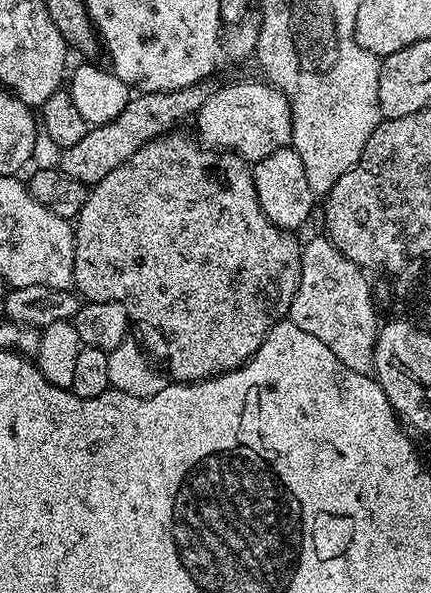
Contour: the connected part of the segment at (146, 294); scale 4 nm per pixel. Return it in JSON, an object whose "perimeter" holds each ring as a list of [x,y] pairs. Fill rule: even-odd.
{"perimeter":[[[168,132],[149,140],[139,151],[133,153],[127,162],[90,187],[79,217],[73,222],[73,286],[86,301],[119,302],[126,308],[127,317],[132,323],[144,322],[145,325],[160,330],[168,348],[171,349],[171,374],[175,377],[172,379],[185,383],[213,378],[217,374],[228,374],[238,366],[244,366],[255,355],[257,348],[261,348],[272,328],[290,315],[291,301],[301,280],[303,247],[300,239],[295,239],[296,235],[292,231],[281,229],[269,220],[269,216],[265,216],[257,200],[255,176],[246,158],[233,154],[230,150],[202,145],[192,135],[191,139],[187,134],[177,133]]]}

